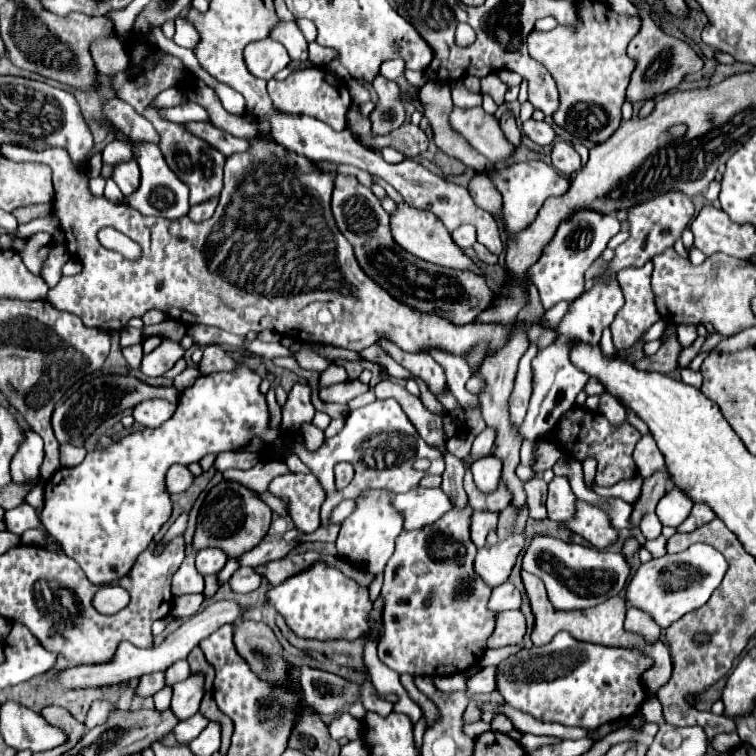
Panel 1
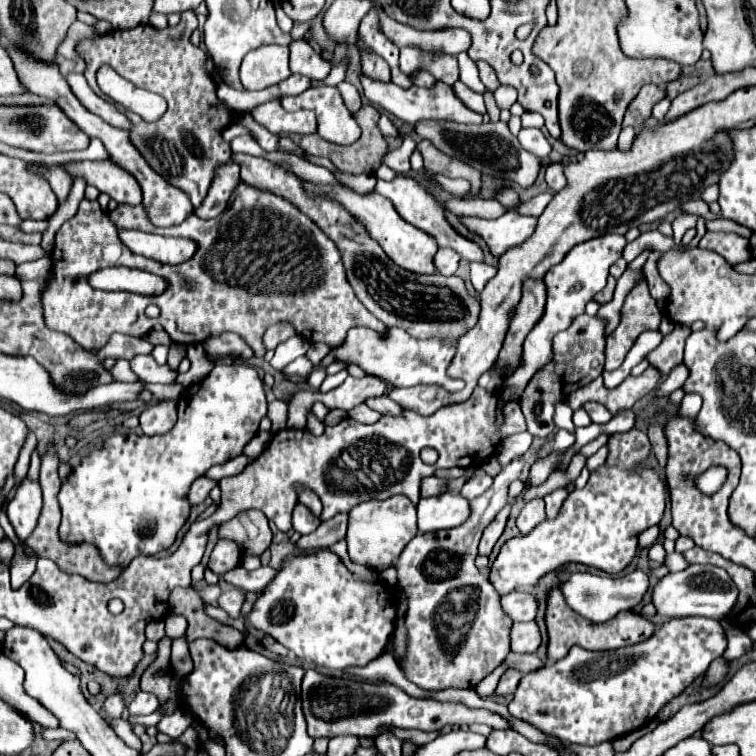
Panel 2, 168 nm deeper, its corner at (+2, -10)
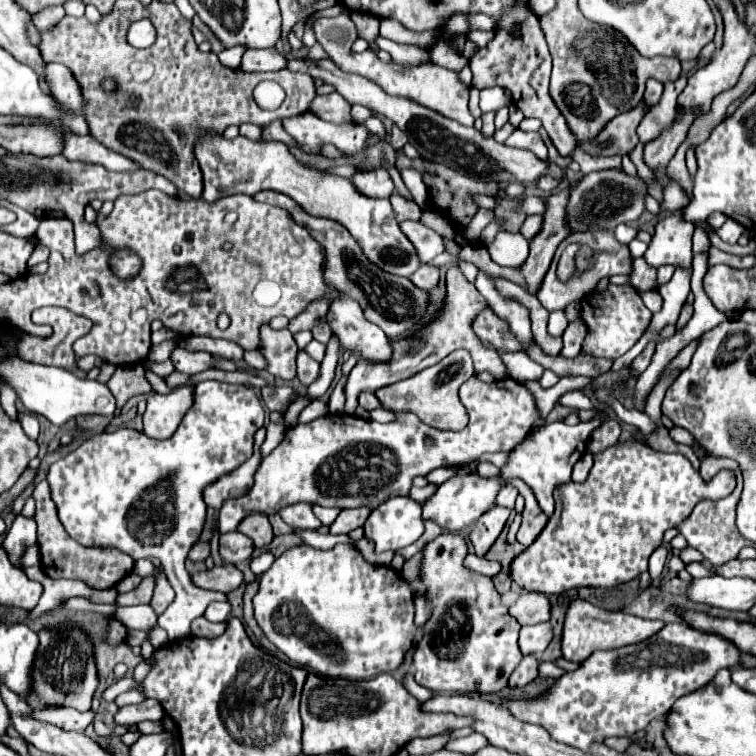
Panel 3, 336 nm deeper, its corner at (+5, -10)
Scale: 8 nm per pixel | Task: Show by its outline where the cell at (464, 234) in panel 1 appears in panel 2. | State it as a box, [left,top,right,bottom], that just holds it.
[433,248,459,276]

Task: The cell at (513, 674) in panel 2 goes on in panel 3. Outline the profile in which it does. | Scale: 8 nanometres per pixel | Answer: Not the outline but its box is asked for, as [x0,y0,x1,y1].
[508,656,538,688]

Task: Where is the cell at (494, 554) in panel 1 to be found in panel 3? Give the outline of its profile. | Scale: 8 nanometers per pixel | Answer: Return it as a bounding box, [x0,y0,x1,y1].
[510,442,736,594]

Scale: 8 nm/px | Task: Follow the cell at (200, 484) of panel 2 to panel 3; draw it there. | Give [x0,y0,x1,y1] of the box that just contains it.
[202,427,266,510]

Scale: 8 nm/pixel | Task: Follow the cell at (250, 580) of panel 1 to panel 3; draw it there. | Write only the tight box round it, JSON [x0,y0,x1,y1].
[204,602,232,622]

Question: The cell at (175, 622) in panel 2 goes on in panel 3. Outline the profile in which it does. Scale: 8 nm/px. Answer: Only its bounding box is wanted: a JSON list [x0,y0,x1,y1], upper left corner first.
[150,626,168,648]

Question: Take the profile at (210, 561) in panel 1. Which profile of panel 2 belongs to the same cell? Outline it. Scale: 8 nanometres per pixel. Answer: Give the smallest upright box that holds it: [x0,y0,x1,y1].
[209,540,241,576]

